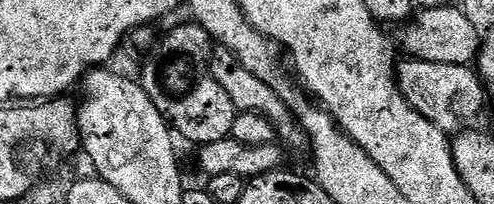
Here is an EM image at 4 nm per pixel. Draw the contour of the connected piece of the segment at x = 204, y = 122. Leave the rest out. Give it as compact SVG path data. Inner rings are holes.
M187 20L184 26L173 27L157 46L158 42L155 55L143 66L141 85L167 125L180 139L199 142L200 147L230 138L237 111L233 100L225 96L225 88L211 75L213 43L209 32Z

